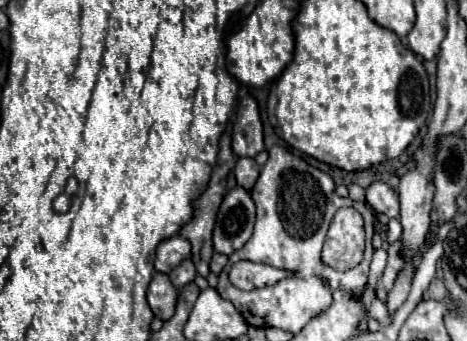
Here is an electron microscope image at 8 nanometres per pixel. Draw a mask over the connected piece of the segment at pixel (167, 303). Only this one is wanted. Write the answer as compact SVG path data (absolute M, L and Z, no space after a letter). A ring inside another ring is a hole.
M155 272L147 290L147 300L153 314L161 320L169 320L175 312L177 304L177 288L169 282L167 274Z

